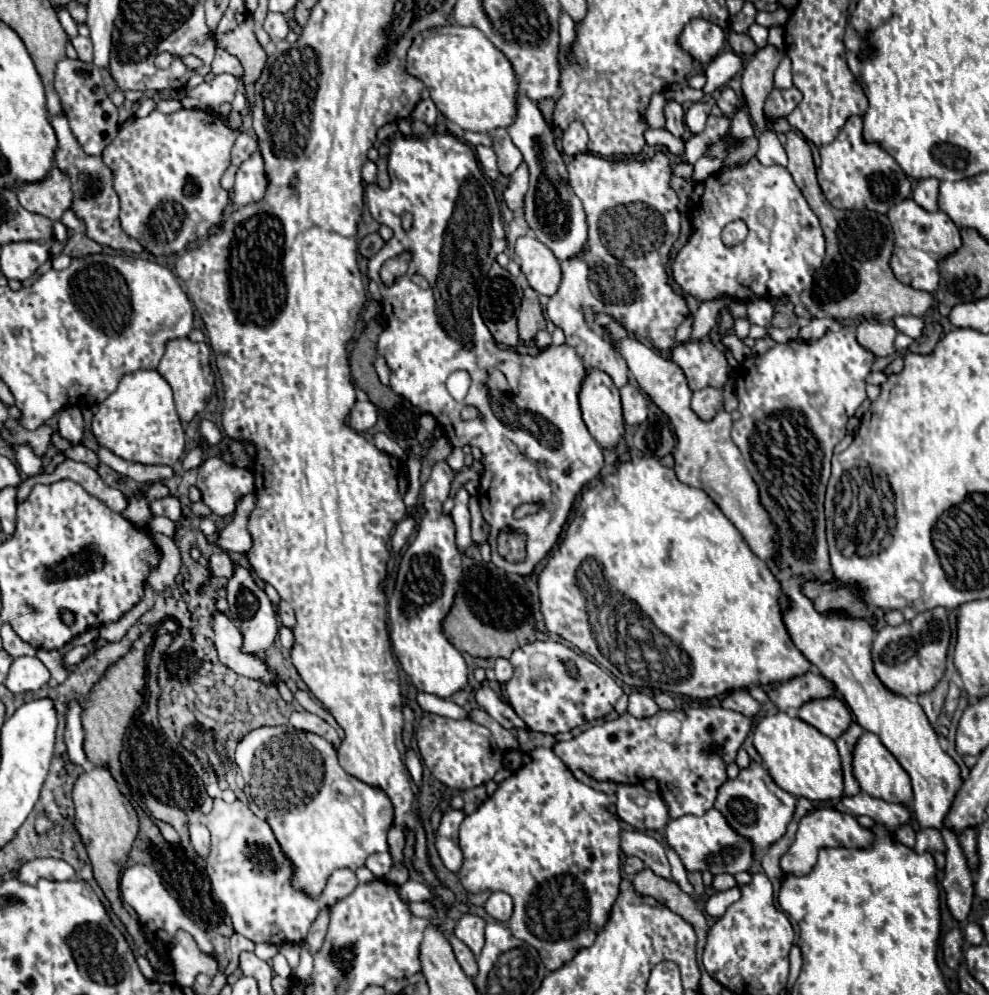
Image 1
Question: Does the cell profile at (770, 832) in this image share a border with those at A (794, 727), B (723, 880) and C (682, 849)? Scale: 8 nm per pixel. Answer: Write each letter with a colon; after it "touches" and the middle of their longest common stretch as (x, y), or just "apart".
A: touches (776, 782)
B: apart
C: touches (735, 829)

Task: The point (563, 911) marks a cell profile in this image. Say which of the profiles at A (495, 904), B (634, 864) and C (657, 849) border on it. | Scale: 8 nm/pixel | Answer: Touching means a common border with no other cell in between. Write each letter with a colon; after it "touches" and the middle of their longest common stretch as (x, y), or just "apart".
A: touches (512, 901)
B: touches (621, 867)
C: touches (620, 844)

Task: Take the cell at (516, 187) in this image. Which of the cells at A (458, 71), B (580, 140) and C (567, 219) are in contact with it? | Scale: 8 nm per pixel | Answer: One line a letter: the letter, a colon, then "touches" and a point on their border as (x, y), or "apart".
A: apart
B: apart
C: touches (528, 183)

